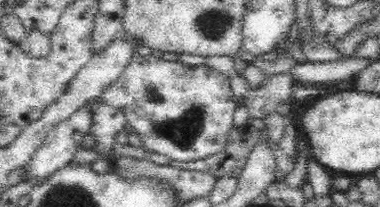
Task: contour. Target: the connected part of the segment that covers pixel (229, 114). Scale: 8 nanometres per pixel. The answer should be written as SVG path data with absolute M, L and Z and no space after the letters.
M141 51L124 72L106 86L101 96L128 119L144 150L170 159L196 160L220 152L228 140L229 130L235 125L236 104L229 78L207 64L192 67L180 61L154 58Z

